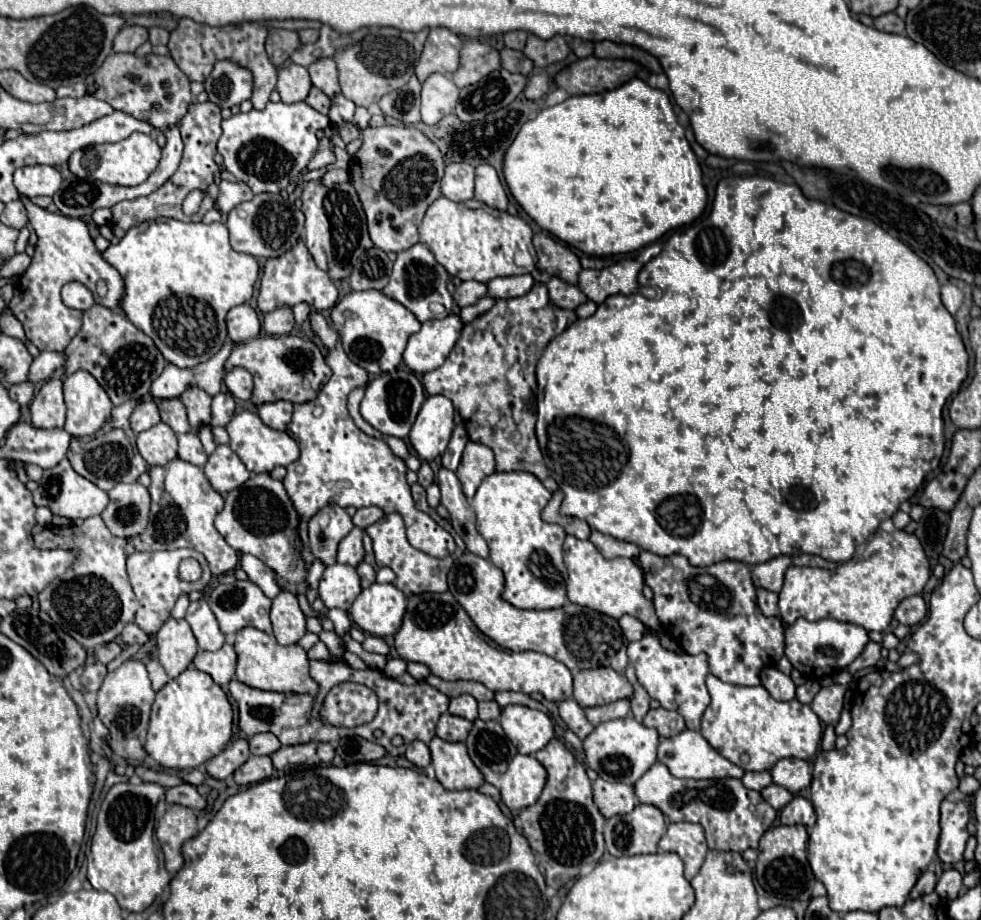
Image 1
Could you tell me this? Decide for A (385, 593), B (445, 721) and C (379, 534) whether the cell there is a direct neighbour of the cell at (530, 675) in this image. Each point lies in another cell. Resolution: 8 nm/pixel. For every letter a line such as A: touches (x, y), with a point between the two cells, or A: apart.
A: touches (403, 616)
B: apart
C: touches (427, 592)

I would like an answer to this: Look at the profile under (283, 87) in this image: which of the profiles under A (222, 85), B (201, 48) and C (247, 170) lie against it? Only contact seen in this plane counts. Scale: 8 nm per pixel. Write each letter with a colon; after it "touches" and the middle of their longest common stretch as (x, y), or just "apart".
A: apart
B: touches (277, 78)
C: touches (291, 103)

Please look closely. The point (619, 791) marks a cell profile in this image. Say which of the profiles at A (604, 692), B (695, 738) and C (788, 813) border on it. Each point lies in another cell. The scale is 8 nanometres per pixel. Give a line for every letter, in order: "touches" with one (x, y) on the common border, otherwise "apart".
A: apart
B: apart
C: apart

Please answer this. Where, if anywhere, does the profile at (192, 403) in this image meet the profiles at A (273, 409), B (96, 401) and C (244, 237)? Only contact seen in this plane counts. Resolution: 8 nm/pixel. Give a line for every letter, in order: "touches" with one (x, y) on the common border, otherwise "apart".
A: apart
B: apart
C: apart

